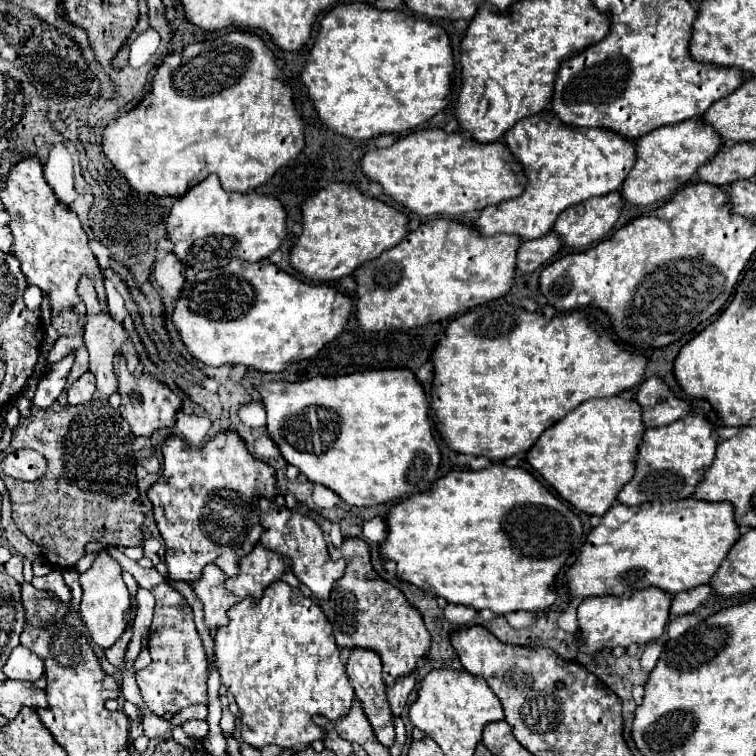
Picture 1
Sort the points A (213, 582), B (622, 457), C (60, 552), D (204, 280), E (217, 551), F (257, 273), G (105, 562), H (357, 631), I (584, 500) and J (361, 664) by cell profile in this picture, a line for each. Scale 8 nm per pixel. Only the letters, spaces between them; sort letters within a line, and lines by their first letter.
A
B I
C
D F
E
G
H
J

